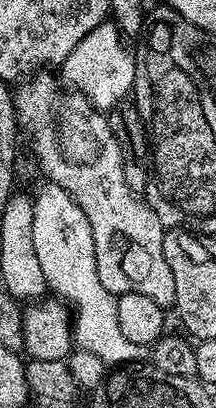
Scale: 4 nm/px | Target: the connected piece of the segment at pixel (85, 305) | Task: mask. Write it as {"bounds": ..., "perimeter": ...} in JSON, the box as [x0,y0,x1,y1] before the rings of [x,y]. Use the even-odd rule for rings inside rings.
{"bounds":[32,183,149,367],"perimeter":[[[44,183],[34,193],[32,206],[34,252],[38,254],[38,263],[42,267],[42,275],[46,275],[49,290],[72,312],[72,336],[75,344],[98,355],[98,359],[102,359],[108,367],[143,362],[149,356],[149,346],[130,343],[130,339],[122,336],[122,326],[118,323],[117,294],[106,291],[106,287],[102,287],[102,279],[98,279],[94,235],[82,207],[74,203],[65,189],[51,183]]]}

